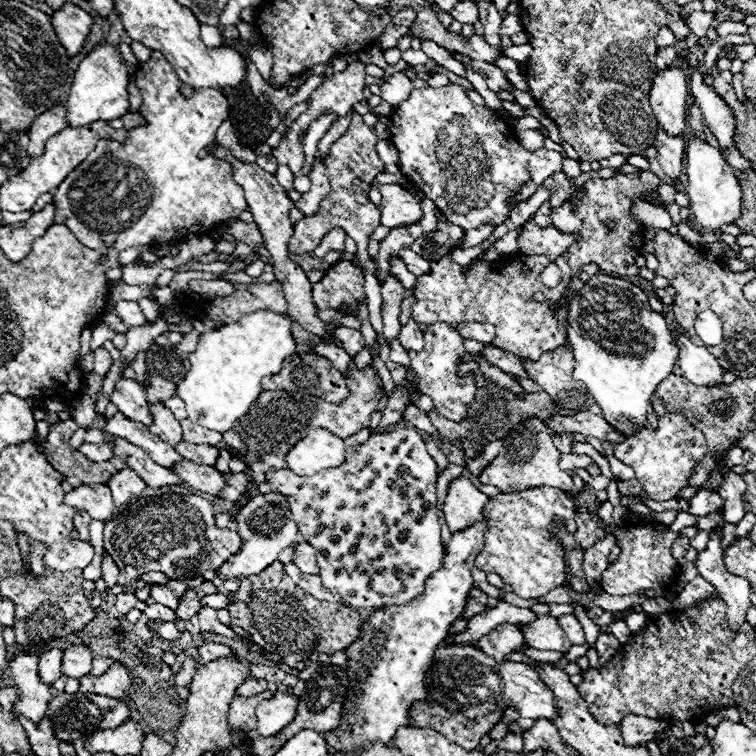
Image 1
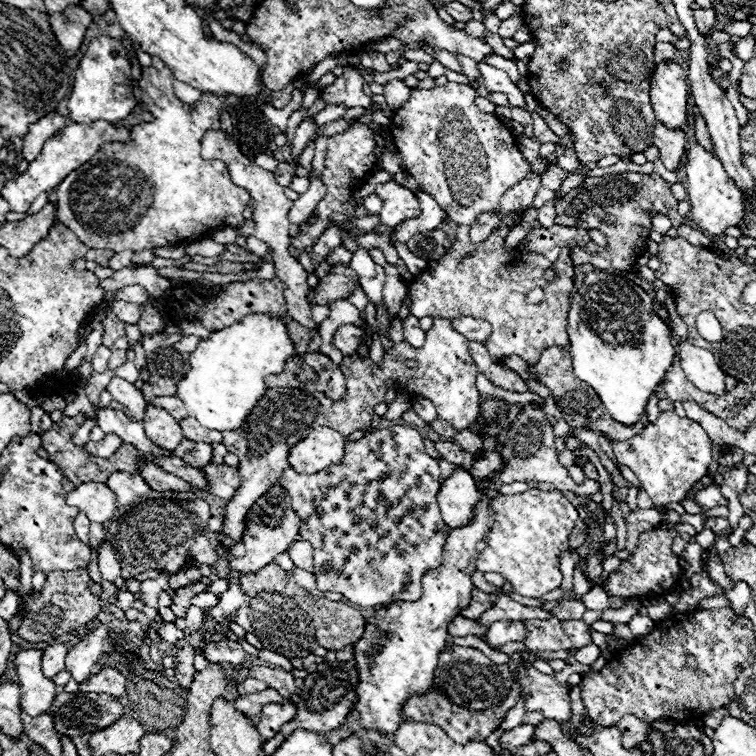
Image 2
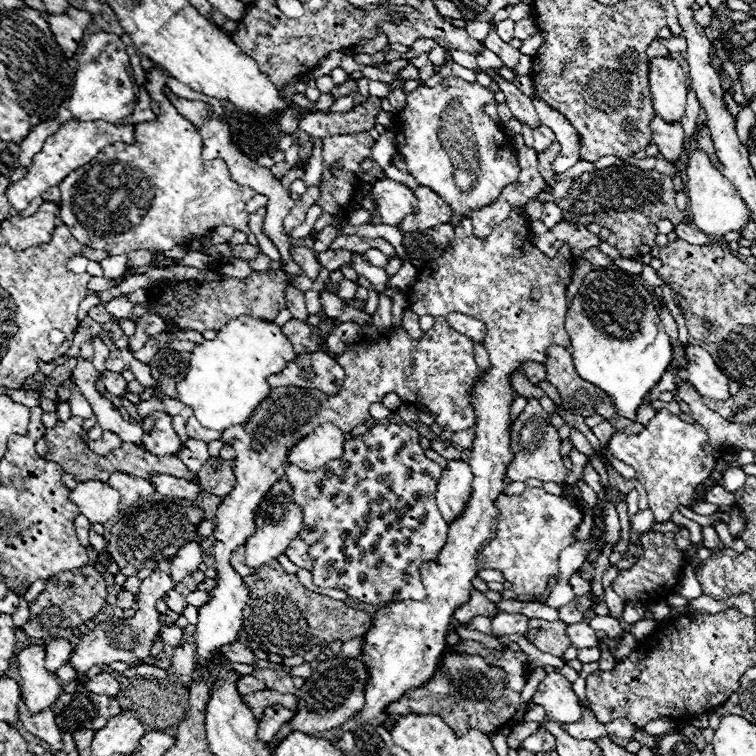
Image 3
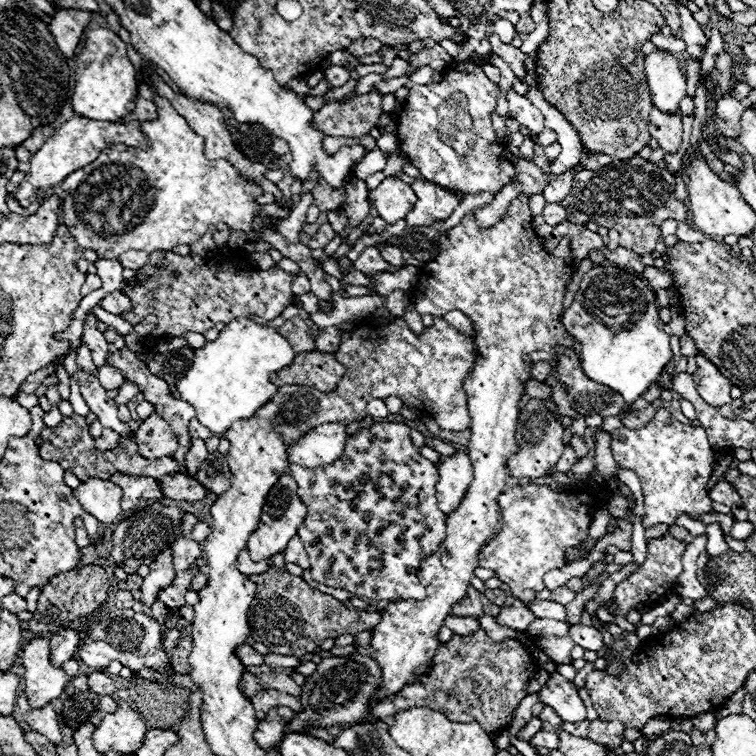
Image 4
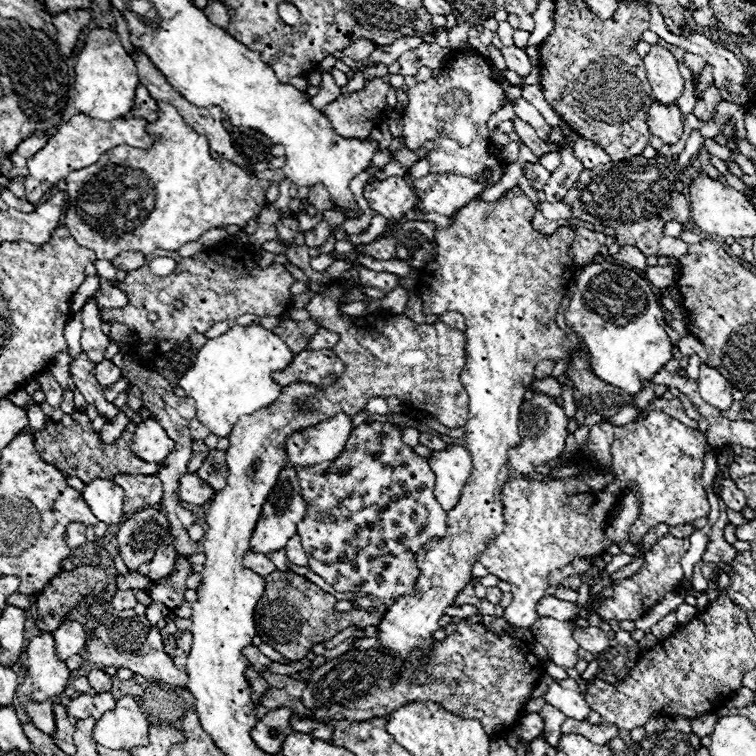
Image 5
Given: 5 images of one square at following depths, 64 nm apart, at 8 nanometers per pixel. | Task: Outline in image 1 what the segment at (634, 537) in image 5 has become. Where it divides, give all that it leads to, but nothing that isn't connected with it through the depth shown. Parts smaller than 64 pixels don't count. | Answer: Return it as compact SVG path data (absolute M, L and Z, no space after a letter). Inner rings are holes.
M664 414L656 430L642 428L636 436L630 436L622 444L616 444L614 454L624 456L624 464L628 464L636 472L636 480L644 486L646 494L652 500L662 502L678 498L680 490L688 486L696 466L702 462L702 458L708 456L708 446L702 430L694 428L684 416ZM530 488L516 494L496 494L486 502L484 514L488 518L488 530L484 534L484 550L476 558L476 568L486 574L500 574L520 598L540 598L546 592L564 585L564 550L558 540L550 538L550 530L554 528L554 518L564 518L566 530L571 534L577 531L576 508L566 492L558 488ZM504 624L480 638L480 650L492 656L496 662L504 662L504 654L510 654L516 646L524 644L524 634L516 624Z

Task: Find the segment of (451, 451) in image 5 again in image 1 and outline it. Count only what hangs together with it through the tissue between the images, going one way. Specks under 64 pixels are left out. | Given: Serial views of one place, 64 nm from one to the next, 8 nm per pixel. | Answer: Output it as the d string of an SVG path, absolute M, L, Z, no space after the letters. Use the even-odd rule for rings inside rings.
M458 476L450 482L448 494L442 504L446 524L452 532L464 530L484 518L482 510L488 496L482 494L466 476Z

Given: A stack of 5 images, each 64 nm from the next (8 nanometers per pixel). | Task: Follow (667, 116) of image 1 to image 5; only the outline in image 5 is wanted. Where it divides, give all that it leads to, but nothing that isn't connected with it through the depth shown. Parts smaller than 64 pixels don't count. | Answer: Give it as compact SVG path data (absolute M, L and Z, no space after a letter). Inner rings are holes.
M652 44L650 52L644 56L644 66L654 100L664 104L676 102L678 96L684 92L684 78L680 76L674 54L660 44Z

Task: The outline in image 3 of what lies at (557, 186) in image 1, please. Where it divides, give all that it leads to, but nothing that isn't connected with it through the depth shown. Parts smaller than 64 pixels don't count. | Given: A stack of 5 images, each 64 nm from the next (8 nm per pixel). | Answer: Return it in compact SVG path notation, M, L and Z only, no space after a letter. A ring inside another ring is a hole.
M558 142L553 143L553 148L548 148L544 152L538 152L538 170L542 174L542 178L548 184L554 184L554 172L552 172L552 162L561 151L561 146Z

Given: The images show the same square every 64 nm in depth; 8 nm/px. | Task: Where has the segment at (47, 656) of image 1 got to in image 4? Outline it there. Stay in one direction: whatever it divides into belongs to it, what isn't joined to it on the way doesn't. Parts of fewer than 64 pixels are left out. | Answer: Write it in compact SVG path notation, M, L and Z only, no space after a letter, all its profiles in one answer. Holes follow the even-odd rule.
M64 628L58 634L52 634L50 638L50 654L52 654L52 664L62 666L66 660L74 658L82 638L80 632L74 628Z

